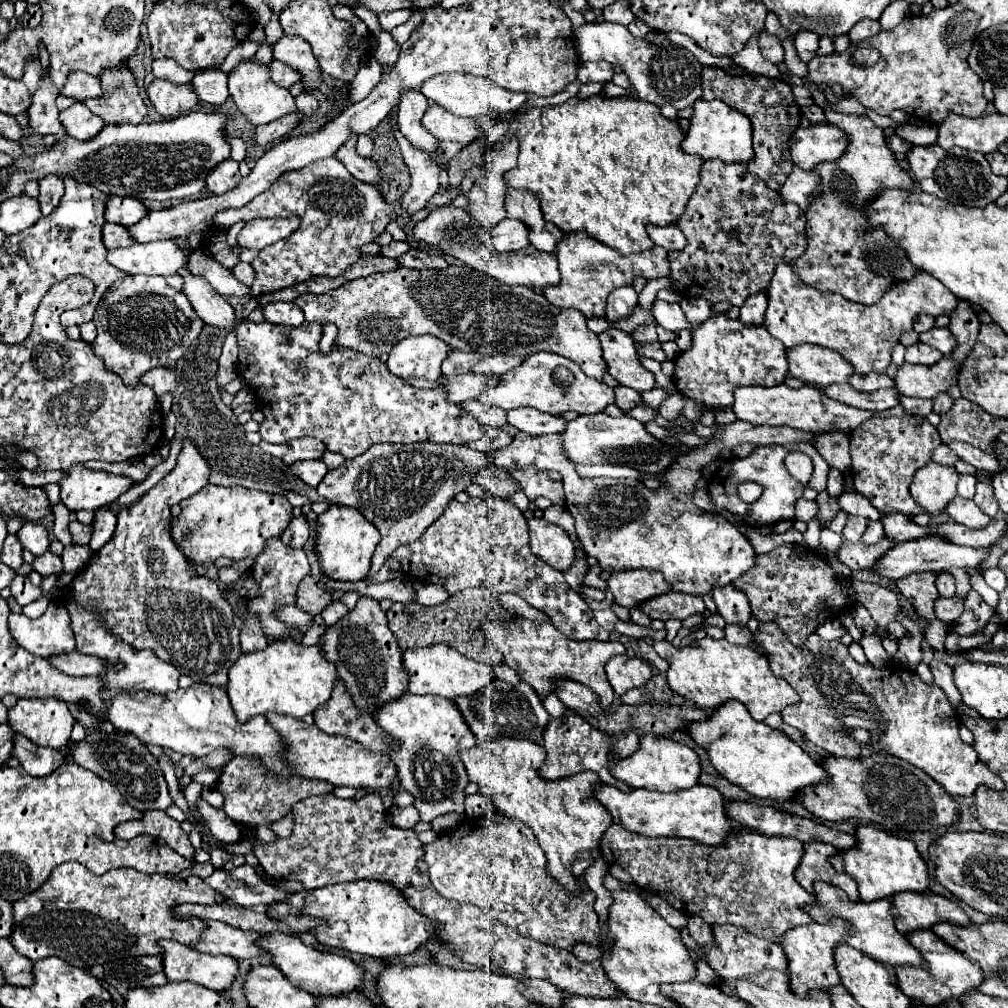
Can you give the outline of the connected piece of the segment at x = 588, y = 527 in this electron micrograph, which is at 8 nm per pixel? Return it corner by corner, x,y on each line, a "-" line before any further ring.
734,421
724,425
724,429
714,435
716,445
696,449
690,455
680,455
676,465
672,463
666,471
666,485
658,491
648,489
638,479
580,479
574,465
560,455
560,433
530,437
524,433
514,435
512,443
504,449
490,453
490,463
506,469
526,469
528,465
542,471
562,473
566,489
566,509
576,521
576,535
586,551
586,555
596,557
598,565
608,571
628,571
628,569
654,569
664,575
672,591
684,591
692,595
710,593
714,587
728,585
744,571
752,569
756,563
756,551
750,541
722,515
700,513
692,503
692,491
696,481
702,477
702,465
708,465
724,449
734,449
740,443
752,445
788,445
806,441
812,443
816,433
798,431
790,427
756,427
744,421

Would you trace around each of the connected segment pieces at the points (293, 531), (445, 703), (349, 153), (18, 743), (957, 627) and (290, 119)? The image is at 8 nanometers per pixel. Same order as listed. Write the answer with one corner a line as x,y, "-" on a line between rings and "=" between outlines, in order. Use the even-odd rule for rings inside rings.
304,515
294,517
288,523
288,527
284,529
284,533
280,535
280,539
288,547
302,547
306,543
306,539
308,539
308,523
306,523
306,517
=
404,693
398,701
390,701
378,711
376,723
400,741
400,749
392,753
392,761
398,767
402,787
416,797
414,807
420,811
420,817
434,819
450,811
464,815
464,787
468,785
468,775
458,759
458,751
474,747
476,737
468,729
456,703
440,695
=
350,133
348,141
334,153
334,157
340,159
356,179
366,181
366,183
378,183
380,181
378,165
372,159
360,157
356,153
356,133
=
16,735
12,747
12,757
20,761
20,767
30,775
48,775
54,767
60,767
64,759
60,759
60,751
48,751
48,747
32,747
28,739
=
970,591
966,597
966,611
950,625
950,631
956,631
958,635
972,635
974,631
984,629
992,615
994,609
976,591
=
292,113
292,115
284,115
272,123
266,123
266,125
260,125
256,127
256,133
254,133
254,141
260,143
260,145
268,145
272,143
274,139
280,139
284,135
288,135
302,119
300,113

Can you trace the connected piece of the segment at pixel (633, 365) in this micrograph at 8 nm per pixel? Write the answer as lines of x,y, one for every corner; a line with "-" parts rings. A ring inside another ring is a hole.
606,329
598,335
602,345
602,357
608,365
608,373
626,387
646,391
654,387
654,375
646,371
636,355
634,341
620,329

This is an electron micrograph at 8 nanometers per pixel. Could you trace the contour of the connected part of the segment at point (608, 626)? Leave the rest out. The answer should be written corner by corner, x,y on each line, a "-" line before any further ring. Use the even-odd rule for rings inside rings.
612,609
594,611
594,619
596,619
596,621
598,621
598,625
600,625
600,627
604,627
608,633
612,633
612,631
614,631
614,625
616,625
616,621
618,621
618,617
616,617
616,613
614,613

